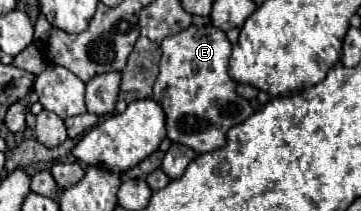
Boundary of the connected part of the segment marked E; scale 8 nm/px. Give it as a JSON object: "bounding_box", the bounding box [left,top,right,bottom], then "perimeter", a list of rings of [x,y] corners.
{"bounding_box":[154,25,252,153],"perimeter":[[[190,25],[188,29],[180,31],[178,35],[166,37],[162,43],[162,59],[160,59],[160,75],[154,83],[154,95],[158,103],[162,103],[166,113],[166,129],[168,137],[174,143],[184,143],[196,153],[208,153],[222,149],[226,145],[226,131],[242,121],[246,121],[252,115],[252,107],[248,99],[240,97],[236,93],[236,81],[230,77],[228,71],[228,59],[232,53],[232,43],[228,41],[224,31],[218,31],[214,25]]]}

